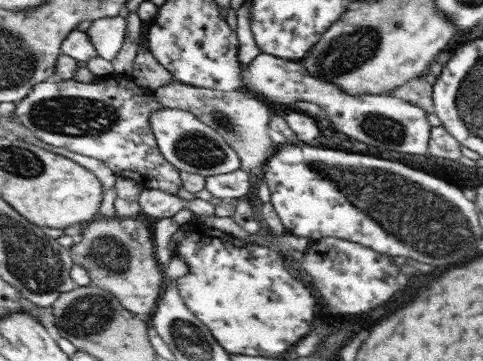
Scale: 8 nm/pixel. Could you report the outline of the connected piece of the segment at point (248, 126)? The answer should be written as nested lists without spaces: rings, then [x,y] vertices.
[[[181,81],[152,90],[155,99],[165,107],[183,109],[212,128],[237,153],[240,168],[247,174],[261,176],[263,165],[278,145],[277,139],[270,133],[268,120],[271,110],[261,104],[261,100],[249,91],[229,91],[202,89]]]

